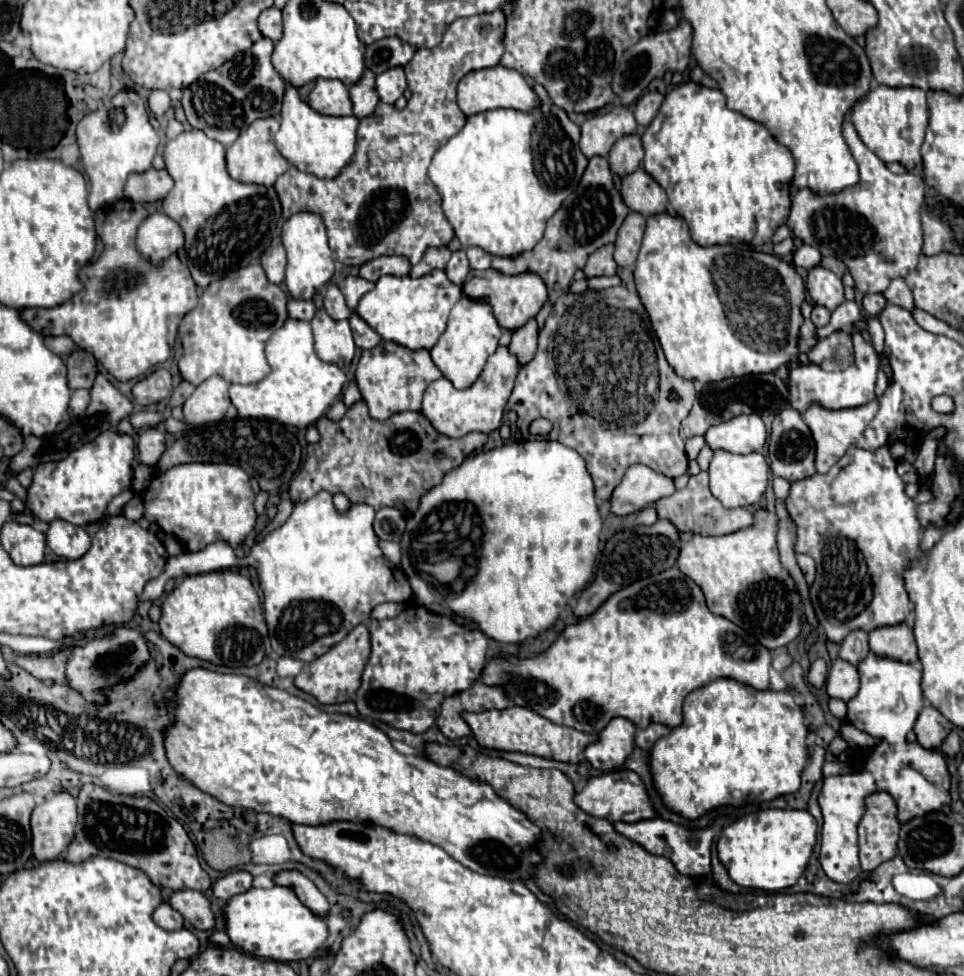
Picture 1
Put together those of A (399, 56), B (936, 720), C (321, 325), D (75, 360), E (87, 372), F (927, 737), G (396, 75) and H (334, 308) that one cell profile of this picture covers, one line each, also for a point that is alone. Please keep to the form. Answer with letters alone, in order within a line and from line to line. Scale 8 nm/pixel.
A
B F
C
D E
G
H

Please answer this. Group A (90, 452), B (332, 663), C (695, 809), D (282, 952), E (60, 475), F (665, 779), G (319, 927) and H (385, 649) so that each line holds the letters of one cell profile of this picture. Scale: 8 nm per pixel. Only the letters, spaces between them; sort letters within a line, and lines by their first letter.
A E
B
C F
D G
H

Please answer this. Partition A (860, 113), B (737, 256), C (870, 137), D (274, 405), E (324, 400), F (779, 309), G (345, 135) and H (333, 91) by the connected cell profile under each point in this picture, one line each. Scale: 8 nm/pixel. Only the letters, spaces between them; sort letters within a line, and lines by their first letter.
A C
B F
D E
G
H

